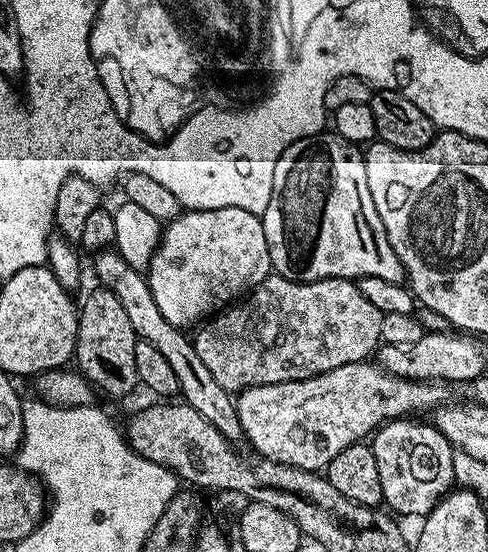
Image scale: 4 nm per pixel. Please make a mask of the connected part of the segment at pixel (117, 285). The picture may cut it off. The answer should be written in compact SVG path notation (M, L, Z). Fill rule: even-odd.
M116 249L100 251L94 259L98 282L108 287L113 297L117 297L117 301L121 301L125 314L129 316L129 321L133 324L136 336L156 346L164 354L165 361L172 366L173 373L177 376L180 398L201 413L227 440L234 443L242 442L245 436L240 415L237 413L236 400L230 392L221 388L221 385L214 380L213 373L209 372L209 369L202 363L201 357L198 356L192 338L182 328L171 325L162 316L153 300L146 276L137 269L133 269Z

